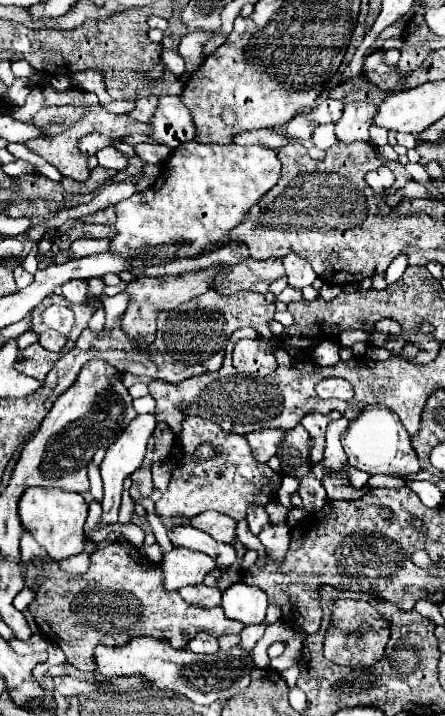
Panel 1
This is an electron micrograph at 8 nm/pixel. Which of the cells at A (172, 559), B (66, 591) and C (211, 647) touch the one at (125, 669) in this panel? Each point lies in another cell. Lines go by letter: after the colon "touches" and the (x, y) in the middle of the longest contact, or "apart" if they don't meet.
A: apart
B: touches (128, 640)
C: touches (201, 654)

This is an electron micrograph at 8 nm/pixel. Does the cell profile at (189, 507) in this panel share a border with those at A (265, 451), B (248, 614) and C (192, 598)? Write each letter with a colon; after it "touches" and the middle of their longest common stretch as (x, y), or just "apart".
A: touches (252, 452)
B: apart
C: apart

